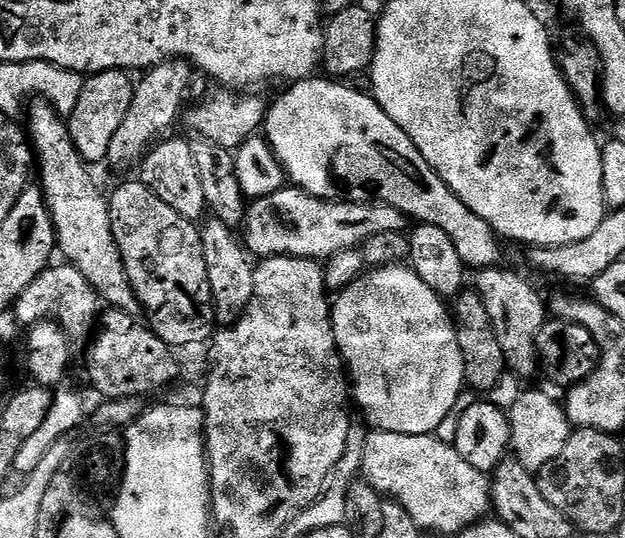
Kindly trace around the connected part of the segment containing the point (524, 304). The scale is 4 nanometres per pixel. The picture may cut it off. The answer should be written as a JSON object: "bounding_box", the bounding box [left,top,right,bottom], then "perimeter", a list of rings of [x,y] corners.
{"bounding_box":[474,269,546,379],"perimeter":[[[482,269],[475,274],[474,290],[481,295],[486,305],[490,323],[493,324],[498,344],[505,356],[507,372],[520,379],[537,376],[538,362],[536,360],[536,335],[546,320],[546,301],[540,298],[540,293],[520,273],[512,269]]]}

